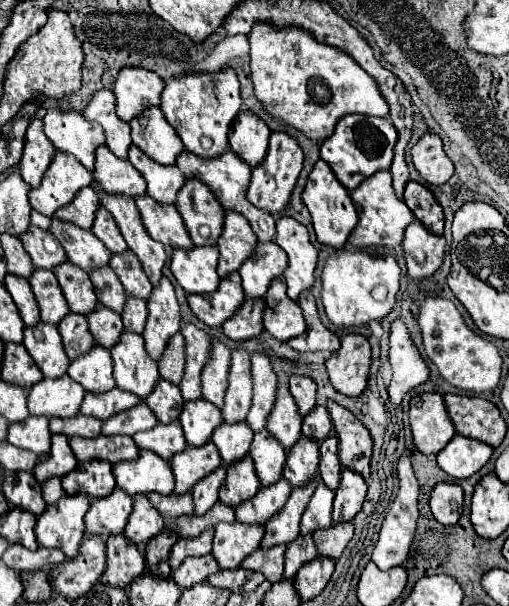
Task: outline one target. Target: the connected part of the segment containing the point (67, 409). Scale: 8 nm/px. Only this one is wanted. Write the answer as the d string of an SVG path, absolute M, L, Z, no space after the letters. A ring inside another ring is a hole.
M69 375L57 379L41 379L29 389L27 405L31 415L45 417L73 417L79 413L85 389L69 379Z

